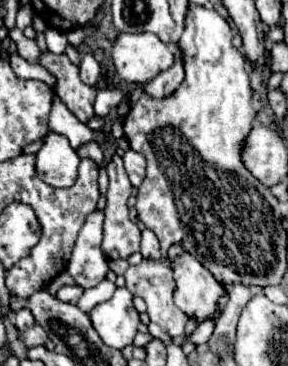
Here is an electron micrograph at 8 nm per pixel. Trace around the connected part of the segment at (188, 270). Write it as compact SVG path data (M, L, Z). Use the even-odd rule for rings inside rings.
M181 247L169 249L169 263L177 281L175 305L197 325L211 319L219 299L225 295L223 285Z

